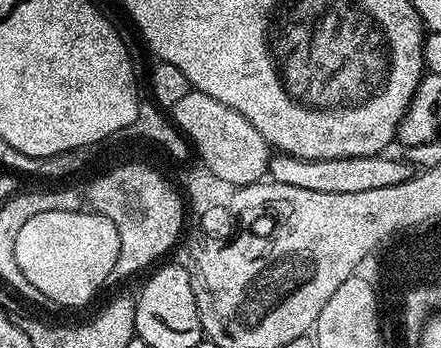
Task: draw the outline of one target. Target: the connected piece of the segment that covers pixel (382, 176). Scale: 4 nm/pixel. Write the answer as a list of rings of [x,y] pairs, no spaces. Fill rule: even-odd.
[[[277,153],[270,156],[268,176],[279,183],[287,183],[287,187],[304,187],[307,191],[324,191],[326,195],[355,195],[355,191],[375,191],[379,187],[395,187],[395,183],[403,183],[407,179],[411,179],[414,172],[414,168],[404,160],[387,159],[382,155],[303,159],[302,157],[292,157],[286,153]]]

